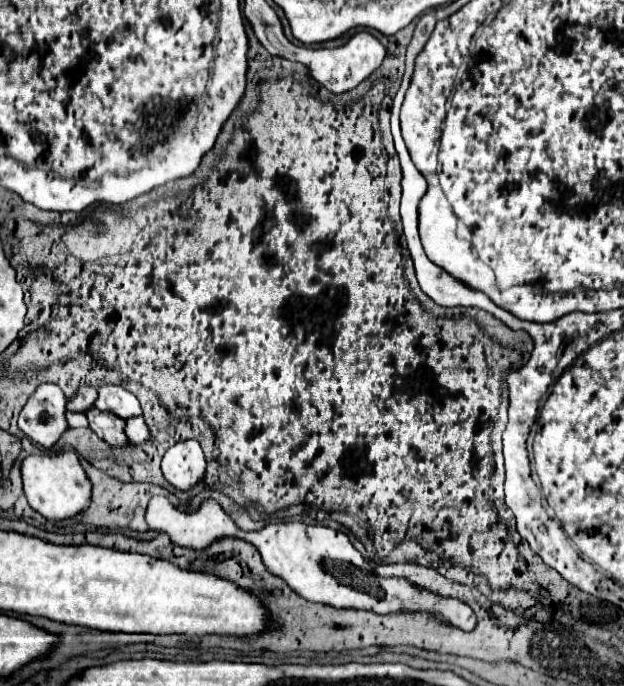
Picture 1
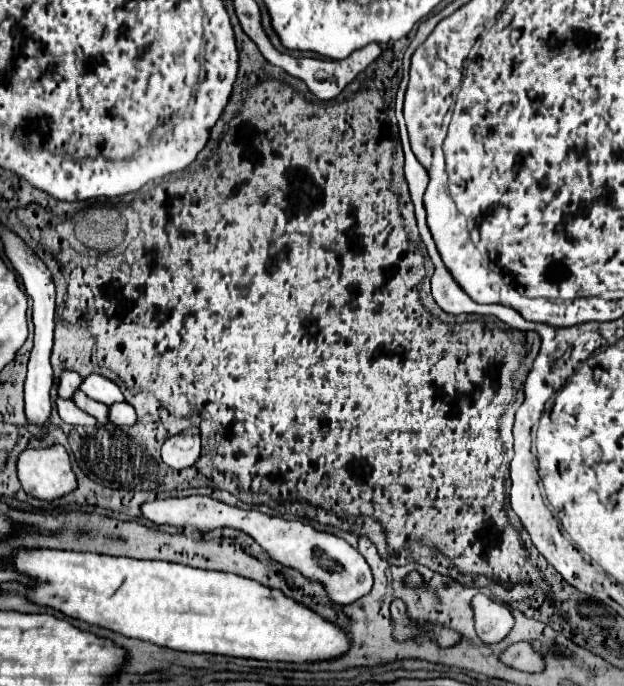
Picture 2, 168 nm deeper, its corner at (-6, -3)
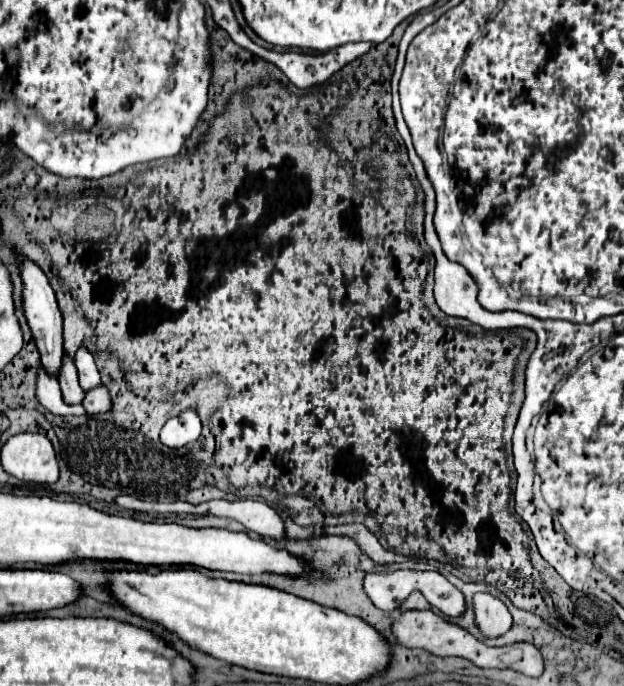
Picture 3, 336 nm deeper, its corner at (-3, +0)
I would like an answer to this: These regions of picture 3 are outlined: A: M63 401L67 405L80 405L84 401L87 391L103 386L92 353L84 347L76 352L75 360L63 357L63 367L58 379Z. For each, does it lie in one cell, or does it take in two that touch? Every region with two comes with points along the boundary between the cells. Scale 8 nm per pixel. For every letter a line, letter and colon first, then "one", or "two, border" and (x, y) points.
A: two, border (74, 361), (78, 384), (86, 391)

